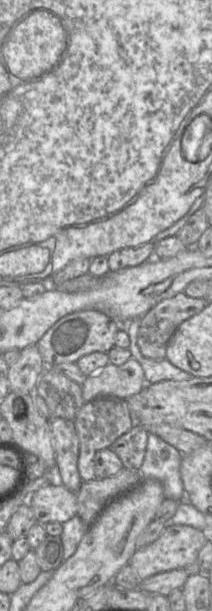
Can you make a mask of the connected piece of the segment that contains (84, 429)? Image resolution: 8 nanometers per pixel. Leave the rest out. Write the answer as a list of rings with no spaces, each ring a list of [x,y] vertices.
[[[97,398],[85,402],[77,413],[75,428],[79,439],[78,471],[83,482],[95,478],[94,456],[112,444],[123,434],[127,433],[134,426],[126,400],[117,398]]]

